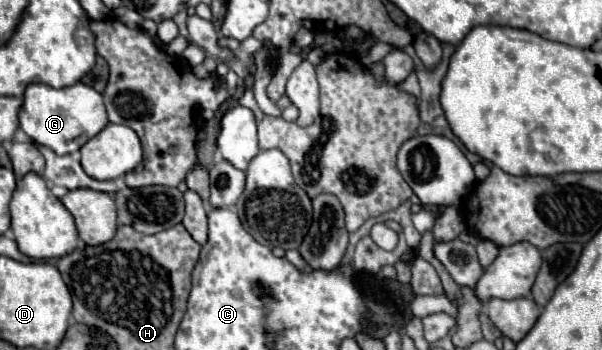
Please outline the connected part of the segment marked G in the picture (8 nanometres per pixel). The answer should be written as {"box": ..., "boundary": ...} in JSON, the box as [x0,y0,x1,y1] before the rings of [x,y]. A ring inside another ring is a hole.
{"box":[19,83,109,155],"boundary":[[[33,83],[25,89],[23,107],[19,111],[19,125],[25,131],[25,135],[37,143],[53,149],[59,155],[75,153],[79,151],[85,141],[77,141],[79,137],[95,137],[105,125],[109,123],[103,97],[93,87],[85,83],[75,83],[63,89],[53,89],[43,83]]]}

